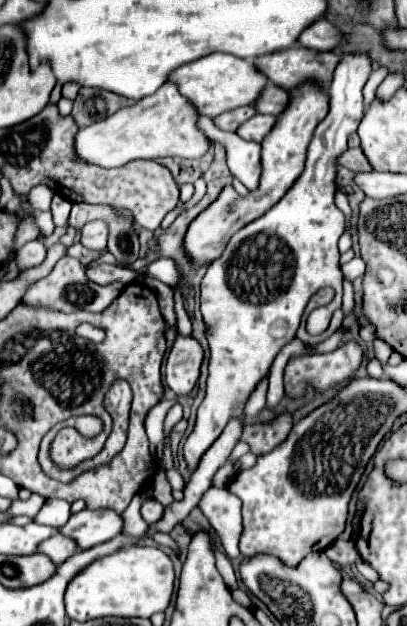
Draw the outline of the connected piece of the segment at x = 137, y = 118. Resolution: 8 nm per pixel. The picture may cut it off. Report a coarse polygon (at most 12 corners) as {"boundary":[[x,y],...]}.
{"boundary":[[163,84],[81,128],[75,156],[119,168],[201,158],[197,110]]}

